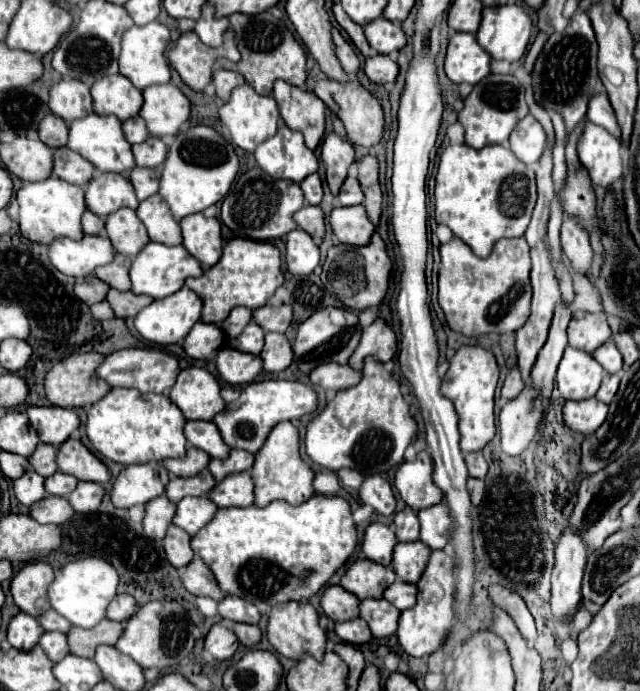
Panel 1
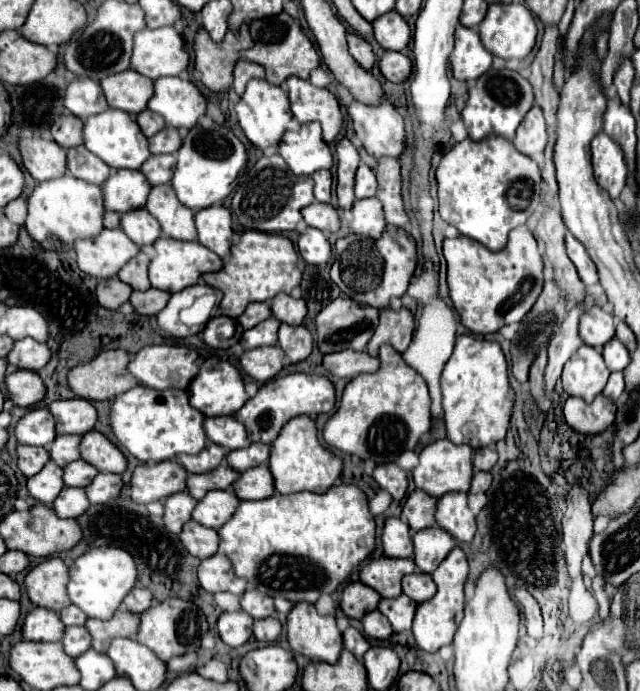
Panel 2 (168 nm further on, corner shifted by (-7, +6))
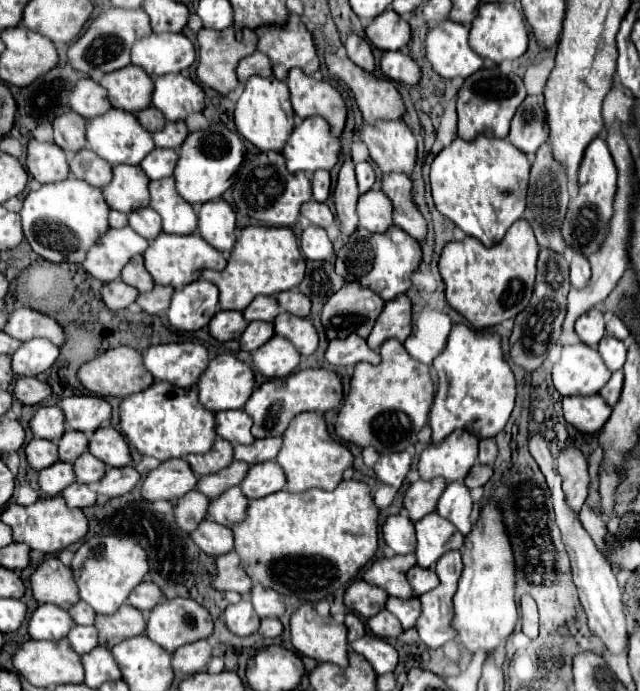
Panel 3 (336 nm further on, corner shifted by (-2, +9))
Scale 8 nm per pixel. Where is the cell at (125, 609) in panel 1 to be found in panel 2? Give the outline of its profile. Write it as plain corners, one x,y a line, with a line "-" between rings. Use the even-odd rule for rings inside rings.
136,586
136,588
124,598
124,602
122,602
122,606
124,606
126,610
134,612
134,614
140,614
140,612
148,610
150,604
152,604
152,594
150,594
150,590
146,590
146,588
142,588
142,586

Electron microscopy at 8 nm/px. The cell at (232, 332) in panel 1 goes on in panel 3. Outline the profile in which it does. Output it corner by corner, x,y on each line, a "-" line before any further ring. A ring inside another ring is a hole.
259,295
253,299
253,303
247,307
247,311
243,311
245,321
273,321
279,315
279,303
273,295

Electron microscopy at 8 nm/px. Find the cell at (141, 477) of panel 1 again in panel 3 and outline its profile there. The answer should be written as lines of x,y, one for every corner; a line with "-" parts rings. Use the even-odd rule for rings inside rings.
169,459
145,477
141,493
147,501
167,499
175,503
187,491
193,491
195,483
197,477
185,459

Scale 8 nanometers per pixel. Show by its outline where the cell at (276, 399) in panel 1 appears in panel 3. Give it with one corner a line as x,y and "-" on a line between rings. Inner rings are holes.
303,369
285,379
265,381
243,407
253,417
253,437
277,437
289,427
291,419
305,411
329,411
335,409
343,399
343,381
335,371
329,369

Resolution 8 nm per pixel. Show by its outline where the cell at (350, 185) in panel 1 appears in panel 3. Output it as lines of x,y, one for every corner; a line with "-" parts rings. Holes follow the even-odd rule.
357,163
355,165
355,171
357,171
357,183
359,183
359,193
367,193
373,183
375,183
375,171
371,167
371,163

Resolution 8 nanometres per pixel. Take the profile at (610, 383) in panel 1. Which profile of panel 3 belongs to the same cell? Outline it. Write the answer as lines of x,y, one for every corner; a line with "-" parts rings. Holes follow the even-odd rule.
617,371
617,373
613,373
613,377
609,379
609,383
599,391
599,395
613,407
613,405
619,401
621,389
623,389
623,373

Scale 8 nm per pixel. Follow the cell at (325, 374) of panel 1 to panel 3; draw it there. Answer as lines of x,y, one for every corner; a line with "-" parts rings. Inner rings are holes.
349,335
347,339
335,339
329,343
329,349
325,353
325,359
331,365
357,365
359,361
367,361
371,365
377,365
381,361
379,351
369,349
367,341
359,335

